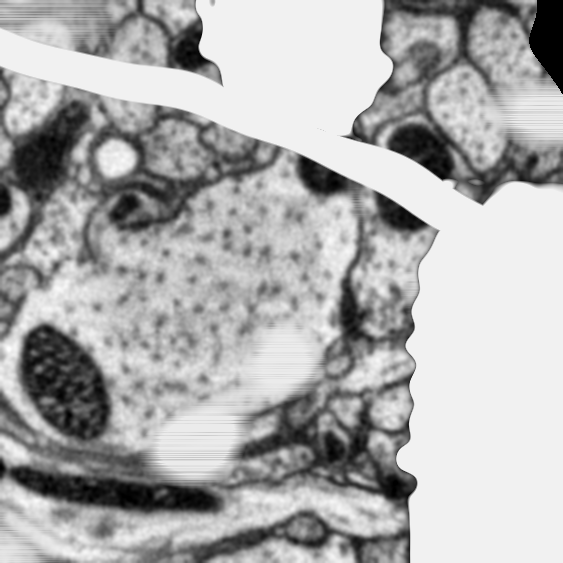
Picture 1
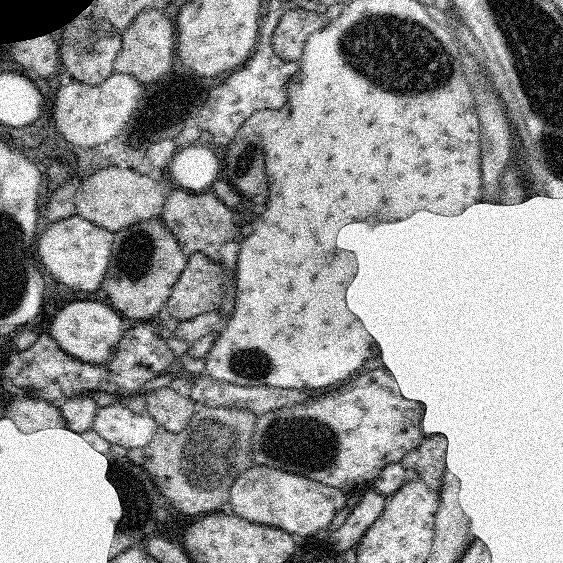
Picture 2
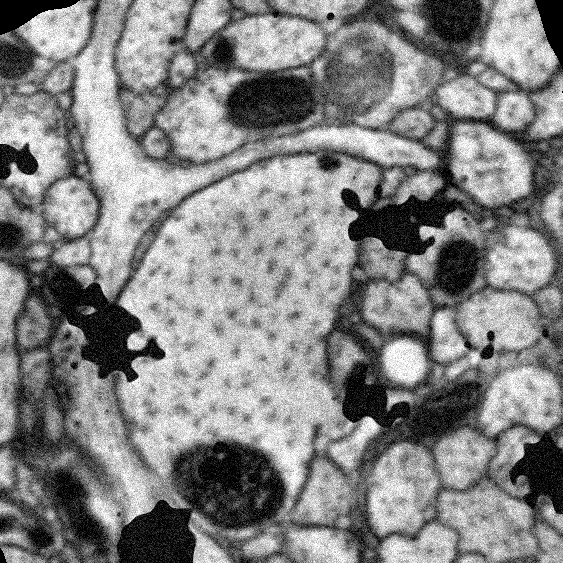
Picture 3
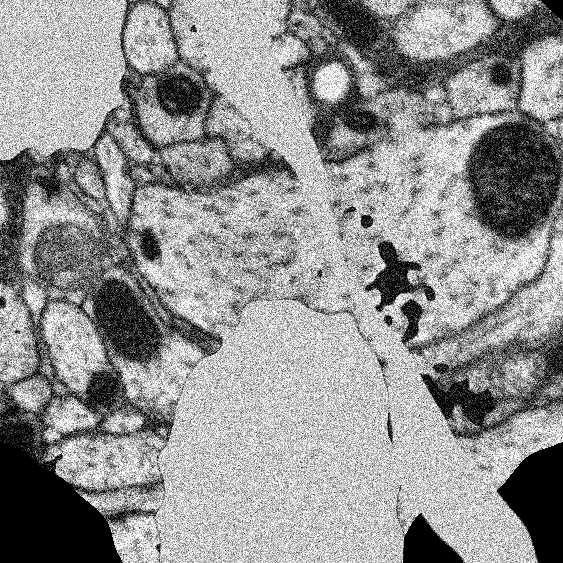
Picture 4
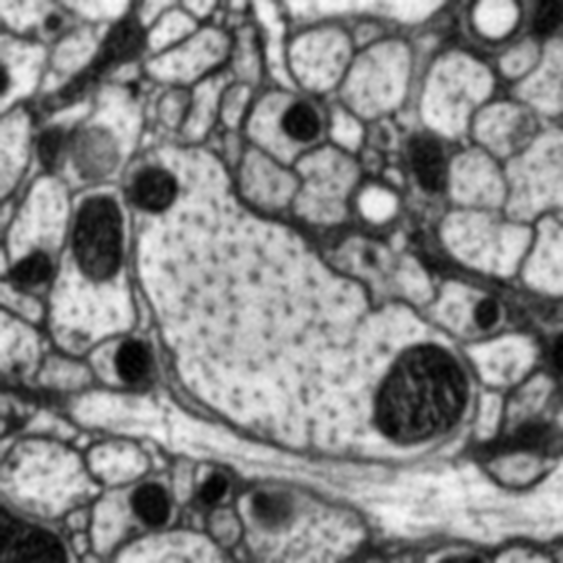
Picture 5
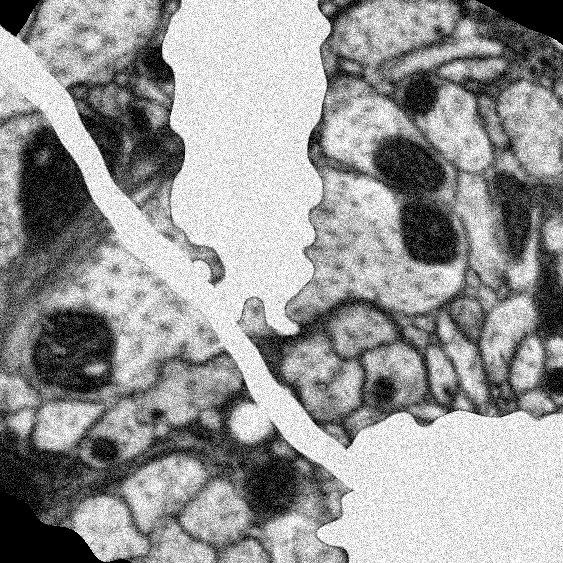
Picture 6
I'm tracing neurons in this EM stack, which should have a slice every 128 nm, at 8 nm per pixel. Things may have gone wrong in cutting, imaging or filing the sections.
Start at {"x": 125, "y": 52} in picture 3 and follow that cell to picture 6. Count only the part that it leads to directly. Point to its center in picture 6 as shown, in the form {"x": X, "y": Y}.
{"x": 369, "y": 33}

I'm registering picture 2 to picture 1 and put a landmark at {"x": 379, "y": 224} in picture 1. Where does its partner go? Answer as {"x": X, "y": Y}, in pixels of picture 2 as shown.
{"x": 317, "y": 408}

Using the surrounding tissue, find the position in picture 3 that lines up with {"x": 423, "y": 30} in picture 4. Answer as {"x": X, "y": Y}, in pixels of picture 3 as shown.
{"x": 401, "y": 465}

